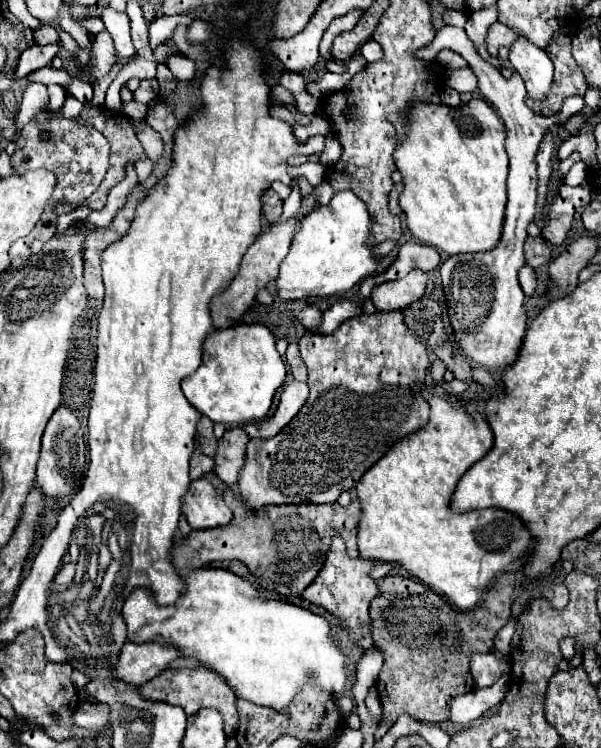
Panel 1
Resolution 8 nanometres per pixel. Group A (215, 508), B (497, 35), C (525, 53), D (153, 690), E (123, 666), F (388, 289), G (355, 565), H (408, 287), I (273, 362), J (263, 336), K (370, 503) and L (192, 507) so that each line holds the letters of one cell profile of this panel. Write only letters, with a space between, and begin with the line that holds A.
A L
B
C
D
E
F H
G
I J
K

